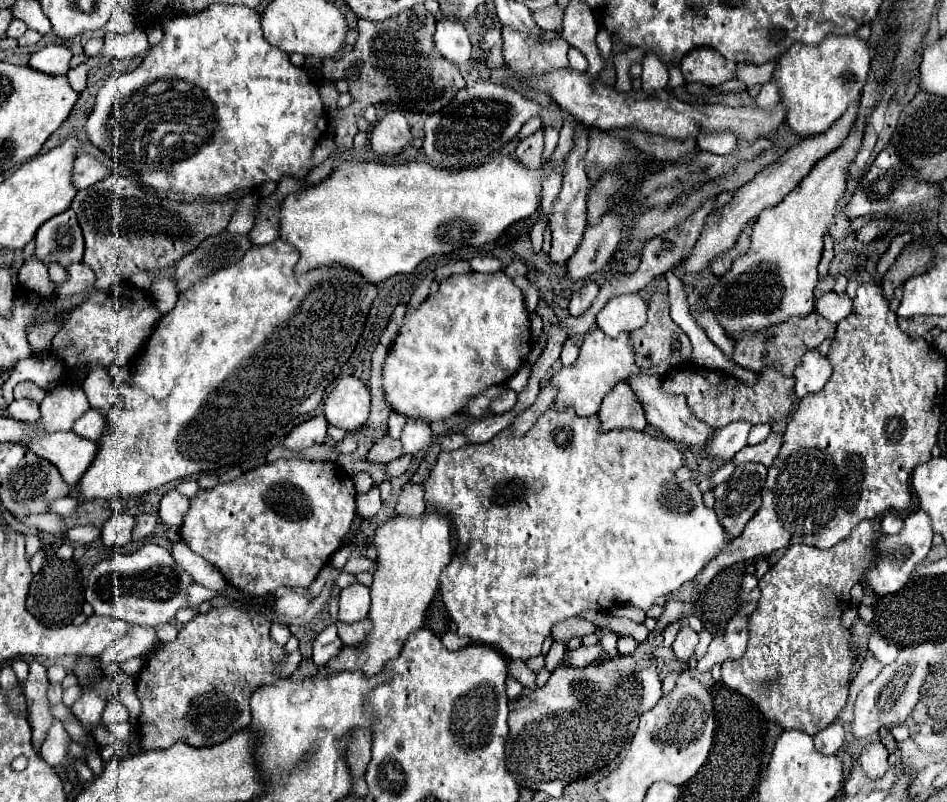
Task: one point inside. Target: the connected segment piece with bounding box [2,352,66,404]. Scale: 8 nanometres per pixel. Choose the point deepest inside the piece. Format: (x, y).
(42, 369)

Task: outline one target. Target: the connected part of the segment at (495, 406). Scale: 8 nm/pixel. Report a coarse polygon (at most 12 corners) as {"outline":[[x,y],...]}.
{"outline":[[514,390],[502,392],[492,402],[492,412],[510,412],[518,400]]}

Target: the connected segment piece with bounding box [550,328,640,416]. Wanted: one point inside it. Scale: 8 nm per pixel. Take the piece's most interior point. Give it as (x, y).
(603, 362)

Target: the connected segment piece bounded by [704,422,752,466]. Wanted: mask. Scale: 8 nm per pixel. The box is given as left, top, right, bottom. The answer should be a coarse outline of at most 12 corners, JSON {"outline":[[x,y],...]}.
{"outline":[[752,424],[716,430],[704,448],[716,466],[746,446]]}

